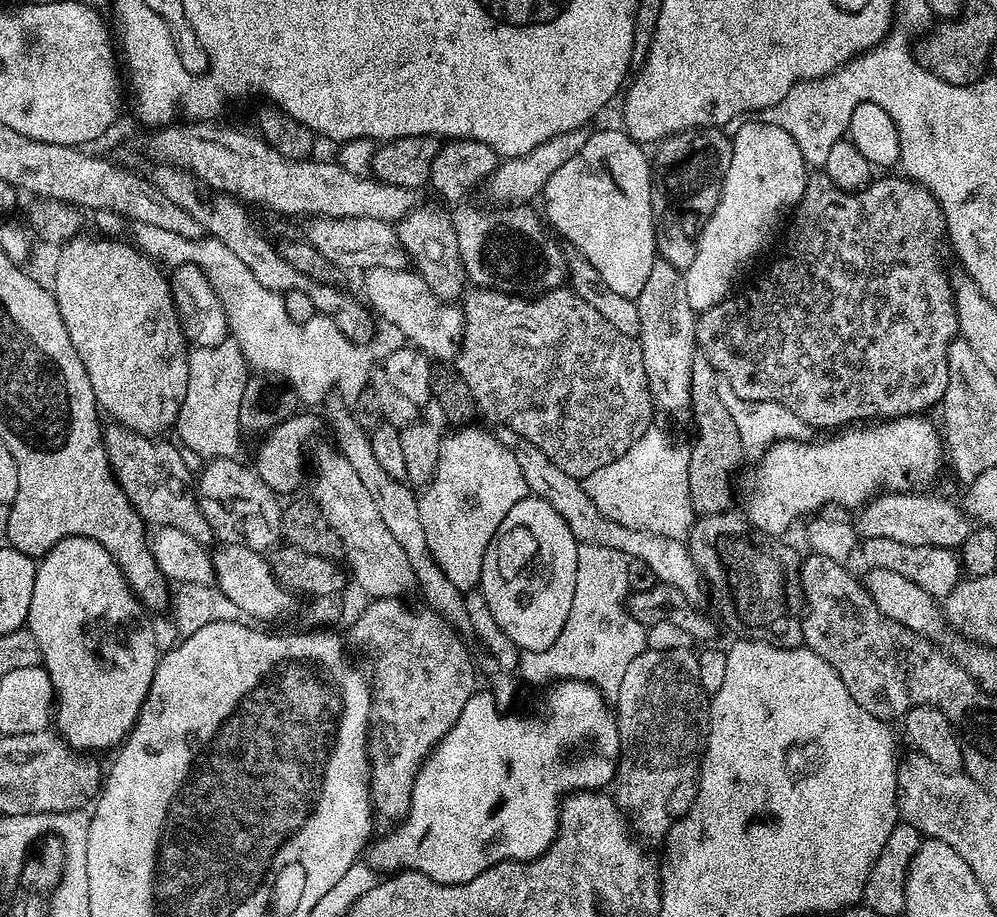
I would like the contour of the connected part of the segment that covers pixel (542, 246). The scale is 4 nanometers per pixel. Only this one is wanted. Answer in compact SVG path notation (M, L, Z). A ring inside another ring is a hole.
M460 204L456 209L451 209L452 225L458 234L458 254L462 254L465 277L477 288L493 288L499 292L508 292L511 296L525 298L561 287L568 280L568 257L565 249L562 250L555 244L557 241L550 235L538 212L536 217L535 210L528 204L492 208L475 208L472 204Z

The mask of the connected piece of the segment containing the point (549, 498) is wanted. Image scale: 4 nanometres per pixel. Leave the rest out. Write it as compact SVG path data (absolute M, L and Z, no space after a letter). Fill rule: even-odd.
M497 427L494 435L502 446L511 448L516 456L528 492L540 500L550 502L550 506L554 506L554 510L562 514L566 526L570 526L570 534L574 534L576 541L590 546L610 546L610 550L618 550L638 562L646 562L646 566L654 570L659 583L674 586L674 590L680 591L695 608L703 609L704 603L709 603L710 592L705 585L704 575L698 570L684 540L666 538L662 534L650 534L644 530L634 530L606 518L586 494L583 483L577 477L566 474L566 470L554 466L554 462L538 446L532 445L526 438L520 437L514 430L506 427Z

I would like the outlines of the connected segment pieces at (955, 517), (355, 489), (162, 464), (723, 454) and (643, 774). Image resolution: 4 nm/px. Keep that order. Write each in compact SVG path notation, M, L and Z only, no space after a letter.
M913 490L911 492L884 492L881 495L875 497L875 499L869 501L859 509L858 515L860 517L854 520L854 532L861 541L869 540L870 538L891 538L893 542L906 542L906 546L942 546L943 548L951 548L953 550L959 549L962 542L966 542L966 538L972 533L974 524L970 519L967 512L959 503L956 504L952 500L947 500L944 496L924 496L928 494L921 494L919 491Z
M335 447L317 450L316 481L312 484L310 496L322 510L326 522L334 526L338 538L342 538L351 579L352 576L356 579L365 597L377 600L404 598L408 591L416 588L416 575L410 566L410 558L406 558L406 550L398 546L394 534L390 534L390 526L382 522L378 506L366 491L366 485L359 480L354 466L350 466L350 462L346 462L346 458Z
M115 422L109 425L104 428L104 445L108 451L108 460L112 464L116 479L140 517L149 525L162 528L174 526L190 534L190 538L194 538L199 544L211 545L214 537L206 522L206 514L202 514L193 485L192 488L188 485L192 472L184 461L185 453L176 444L177 449L174 445L167 444L164 438L143 436Z
M697 354L690 370L690 417L696 423L696 441L691 441L688 454L688 481L690 482L690 502L697 517L713 516L719 512L729 511L732 504L732 475L740 468L740 463L746 460L746 453L742 446L742 437L738 435L738 426L734 426L734 417L726 402L718 391L718 382L721 377L714 366L705 356Z
M691 647L674 650L645 650L630 662L622 686L614 698L614 711L620 731L620 765L614 781L614 799L628 817L637 837L663 841L676 821L690 810L700 789L700 761L708 742L710 696L698 682L698 655Z

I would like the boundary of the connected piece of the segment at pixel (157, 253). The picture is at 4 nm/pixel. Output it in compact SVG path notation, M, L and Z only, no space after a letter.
M147 222L133 223L131 228L135 245L157 264L169 269L193 264L206 274L224 307L231 339L241 348L249 369L280 377L308 406L316 406L312 404L326 399L332 387L340 388L348 402L355 402L362 390L369 387L374 371L371 347L351 340L328 316L317 314L308 322L294 322L286 312L283 295L266 290L226 242L182 238L182 234L149 226Z

